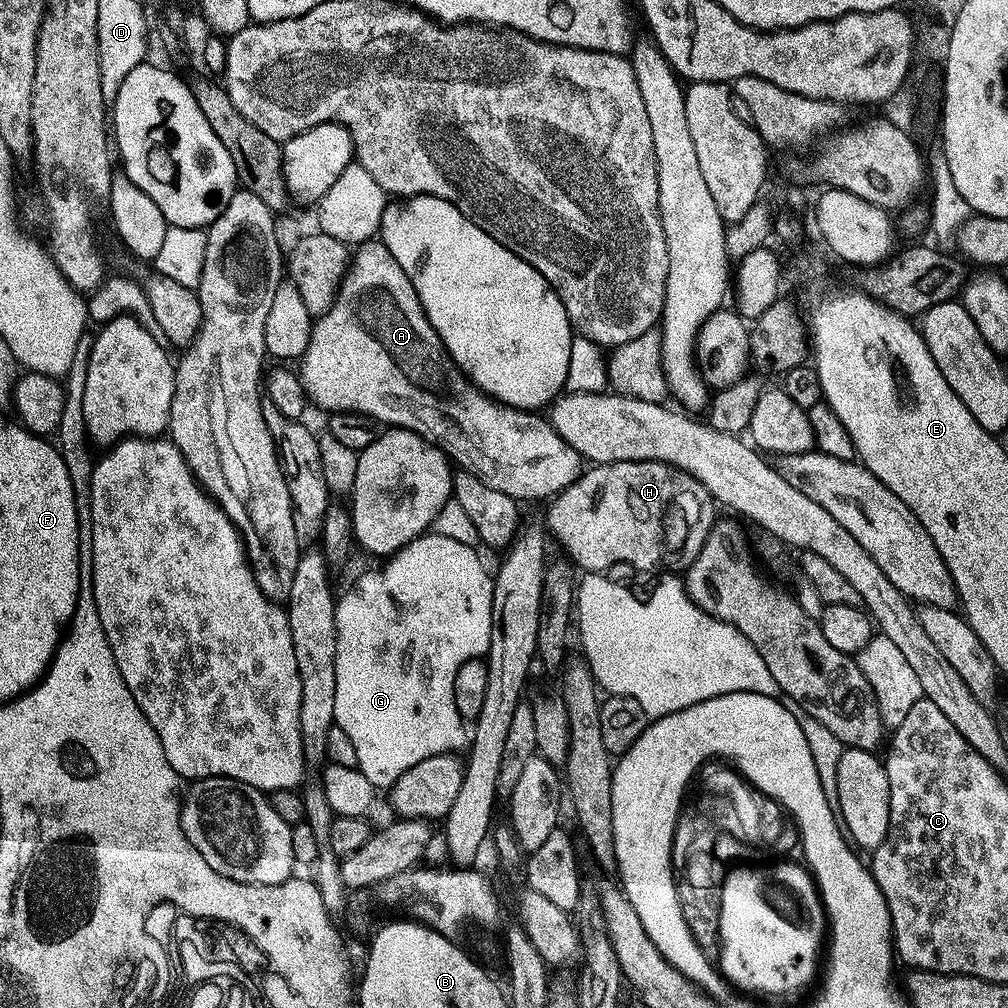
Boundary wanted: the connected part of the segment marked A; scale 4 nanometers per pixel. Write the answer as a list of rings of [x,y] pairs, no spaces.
[[[379,238],[364,241],[351,253],[348,273],[344,276],[340,289],[336,292],[336,297],[330,306],[330,310],[326,310],[326,314],[319,316],[313,323],[310,342],[306,346],[299,364],[300,381],[304,384],[309,401],[315,407],[317,404],[318,407],[325,408],[325,413],[328,414],[334,412],[361,412],[381,425],[405,428],[411,432],[416,432],[424,440],[429,440],[436,447],[441,448],[445,456],[457,469],[474,474],[474,478],[486,482],[486,486],[491,486],[494,490],[502,490],[502,494],[510,494],[510,498],[514,498],[518,502],[544,499],[544,501],[547,501],[562,490],[569,488],[582,474],[582,467],[580,468],[582,457],[578,450],[574,450],[574,446],[567,444],[552,429],[551,423],[545,417],[543,420],[540,414],[532,410],[509,408],[508,405],[500,403],[499,400],[494,400],[492,397],[487,396],[477,384],[472,383],[464,375],[464,371],[450,358],[442,338],[438,338],[438,330],[434,330],[434,326],[430,326],[430,318],[426,318],[426,310],[422,310],[422,302],[418,302],[418,290],[414,290],[414,282],[410,282],[410,278],[406,278],[406,270],[402,270],[402,266],[398,266],[397,260],[394,259],[394,254],[390,254],[390,250],[386,250],[383,240]]]

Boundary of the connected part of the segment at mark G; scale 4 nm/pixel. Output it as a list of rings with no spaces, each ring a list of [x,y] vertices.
[[[435,534],[419,536],[411,540],[405,548],[399,548],[383,561],[384,568],[377,572],[368,572],[356,580],[356,585],[343,597],[336,601],[336,657],[334,658],[334,718],[335,725],[346,732],[350,741],[354,742],[357,754],[356,768],[371,782],[373,789],[391,789],[392,784],[410,766],[418,766],[422,758],[437,756],[443,752],[455,753],[456,748],[465,747],[465,721],[458,714],[458,706],[454,706],[454,674],[458,674],[458,666],[471,660],[484,658],[490,646],[491,632],[491,600],[493,577],[484,569],[480,561],[479,551],[470,546],[462,546],[462,542],[453,542],[451,538],[442,538]]]

